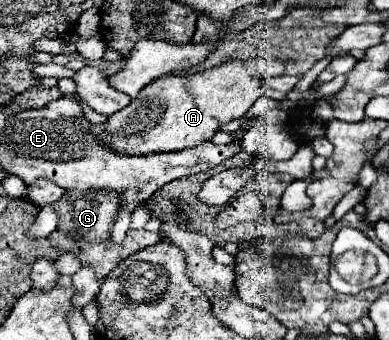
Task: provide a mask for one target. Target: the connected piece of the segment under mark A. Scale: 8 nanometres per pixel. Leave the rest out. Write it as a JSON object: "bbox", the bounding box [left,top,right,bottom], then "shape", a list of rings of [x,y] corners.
{"bbox":[99,58,285,156],"shape":[[[257,58],[257,60],[229,60],[211,70],[185,74],[185,76],[179,74],[161,76],[151,84],[147,84],[139,92],[137,100],[133,100],[127,108],[109,116],[109,120],[105,122],[105,134],[99,140],[107,144],[111,150],[131,156],[145,156],[153,152],[175,152],[195,146],[199,142],[211,140],[211,136],[217,132],[221,124],[231,122],[235,118],[243,118],[249,112],[249,108],[255,104],[255,100],[265,94],[265,80],[269,76],[281,76],[281,74],[285,74],[283,60],[279,62],[277,58],[273,60]]]}

